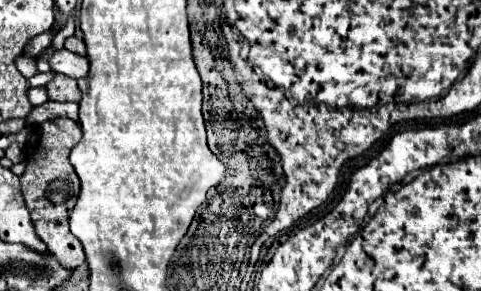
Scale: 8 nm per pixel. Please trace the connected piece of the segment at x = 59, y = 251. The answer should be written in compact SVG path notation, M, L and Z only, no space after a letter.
M65 116L41 122L31 136L31 144L25 155L27 166L25 172L21 174L21 192L35 222L37 234L47 244L49 252L67 270L73 270L85 262L85 252L81 248L81 242L69 230L69 214L79 194L79 178L69 162L69 152L71 146L79 142L79 138L81 138L81 128L77 126L77 122Z

